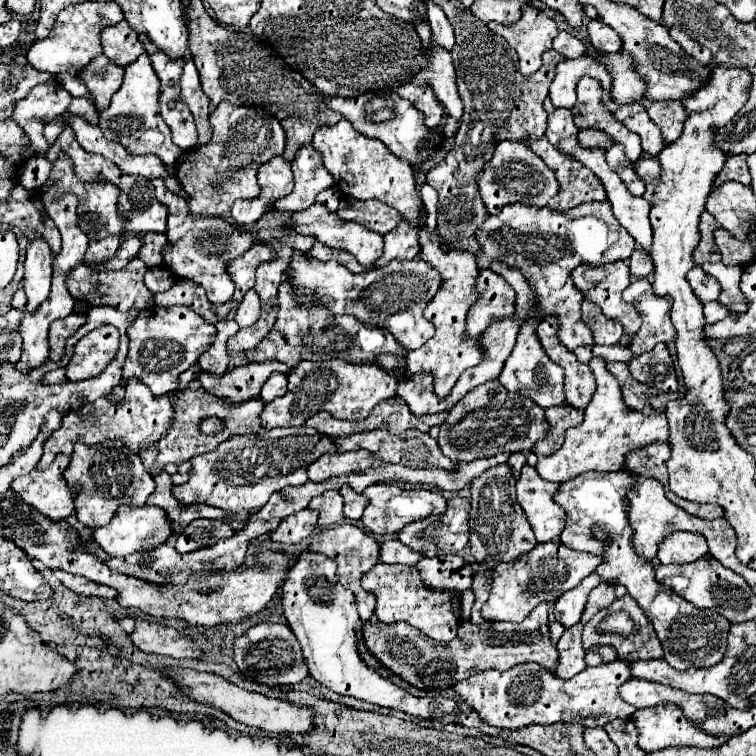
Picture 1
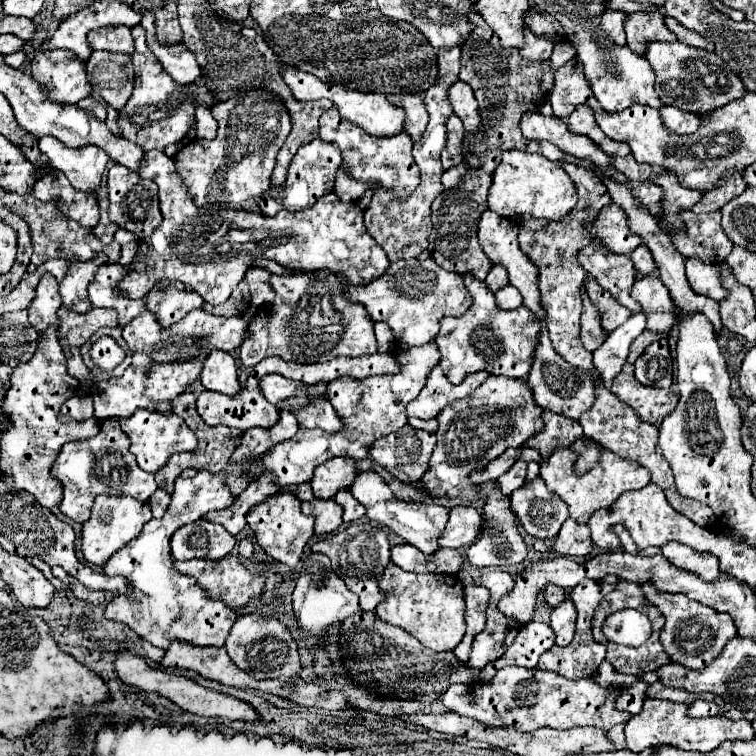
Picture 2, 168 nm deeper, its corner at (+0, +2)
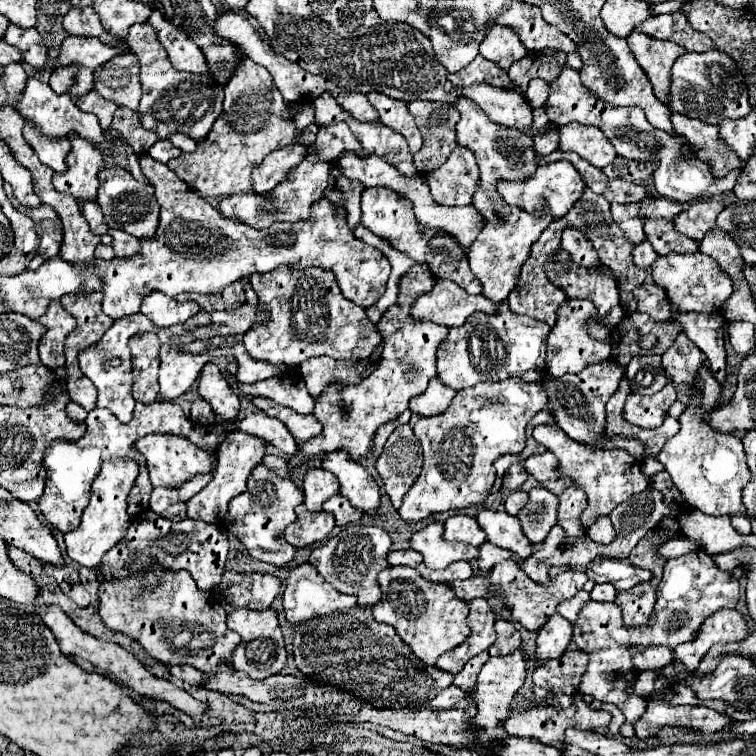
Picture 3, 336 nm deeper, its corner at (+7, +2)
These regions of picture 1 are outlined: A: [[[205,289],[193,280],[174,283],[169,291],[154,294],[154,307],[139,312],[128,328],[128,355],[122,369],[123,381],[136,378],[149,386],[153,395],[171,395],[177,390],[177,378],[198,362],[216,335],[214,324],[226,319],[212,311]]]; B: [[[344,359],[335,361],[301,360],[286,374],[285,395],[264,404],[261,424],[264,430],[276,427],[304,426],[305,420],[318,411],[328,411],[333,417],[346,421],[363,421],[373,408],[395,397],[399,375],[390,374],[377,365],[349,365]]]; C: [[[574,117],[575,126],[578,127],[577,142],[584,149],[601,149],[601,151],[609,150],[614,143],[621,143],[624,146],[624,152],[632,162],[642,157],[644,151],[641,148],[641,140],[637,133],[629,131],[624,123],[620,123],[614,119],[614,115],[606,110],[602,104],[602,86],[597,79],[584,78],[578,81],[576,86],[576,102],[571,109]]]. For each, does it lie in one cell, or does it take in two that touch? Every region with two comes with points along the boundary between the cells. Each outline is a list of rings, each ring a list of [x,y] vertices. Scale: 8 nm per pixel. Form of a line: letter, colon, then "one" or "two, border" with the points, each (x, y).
A: two, border (154, 306), (189, 306), (208, 323), (213, 324)
B: one
C: two, border (578, 129), (581, 127), (602, 129), (615, 142)

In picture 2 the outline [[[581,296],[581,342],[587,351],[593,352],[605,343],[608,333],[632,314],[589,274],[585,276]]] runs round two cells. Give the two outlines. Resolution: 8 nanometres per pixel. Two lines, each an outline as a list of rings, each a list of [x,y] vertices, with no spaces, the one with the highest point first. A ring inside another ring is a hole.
[[[589,274],[585,276],[584,289],[590,301],[598,307],[601,326],[607,333],[612,333],[632,315],[624,305],[621,305],[609,291],[603,289],[596,279]]]
[[[584,288],[581,290],[582,296],[582,313],[580,337],[582,345],[587,351],[596,351],[606,341],[608,333],[601,326],[600,312],[598,307],[590,301]]]

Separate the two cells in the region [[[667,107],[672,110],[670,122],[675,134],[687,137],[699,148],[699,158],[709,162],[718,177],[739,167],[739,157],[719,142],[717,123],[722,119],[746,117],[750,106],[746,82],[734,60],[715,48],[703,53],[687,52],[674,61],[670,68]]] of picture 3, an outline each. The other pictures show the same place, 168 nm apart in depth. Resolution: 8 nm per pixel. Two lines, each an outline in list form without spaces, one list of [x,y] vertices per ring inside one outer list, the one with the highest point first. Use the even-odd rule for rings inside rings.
[[[715,48],[703,53],[687,52],[670,68],[667,107],[673,113],[717,125],[722,119],[746,117],[750,106],[746,82],[734,60]]]
[[[678,113],[670,116],[670,122],[675,134],[687,137],[692,145],[699,148],[699,158],[709,162],[710,168],[718,177],[739,167],[738,154],[727,150],[727,147],[719,142],[717,125],[704,123],[699,119],[691,119],[691,117]]]

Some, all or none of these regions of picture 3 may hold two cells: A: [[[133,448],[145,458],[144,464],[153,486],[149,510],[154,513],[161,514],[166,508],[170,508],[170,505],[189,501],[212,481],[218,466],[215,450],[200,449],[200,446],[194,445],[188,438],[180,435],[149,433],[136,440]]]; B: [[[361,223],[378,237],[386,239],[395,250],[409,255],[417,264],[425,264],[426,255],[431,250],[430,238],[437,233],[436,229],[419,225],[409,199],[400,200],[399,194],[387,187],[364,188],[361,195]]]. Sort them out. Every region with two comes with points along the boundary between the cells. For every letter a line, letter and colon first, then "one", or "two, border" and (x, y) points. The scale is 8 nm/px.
A: two, border (208, 451), (208, 472), (197, 473), (177, 486), (153, 487)
B: one

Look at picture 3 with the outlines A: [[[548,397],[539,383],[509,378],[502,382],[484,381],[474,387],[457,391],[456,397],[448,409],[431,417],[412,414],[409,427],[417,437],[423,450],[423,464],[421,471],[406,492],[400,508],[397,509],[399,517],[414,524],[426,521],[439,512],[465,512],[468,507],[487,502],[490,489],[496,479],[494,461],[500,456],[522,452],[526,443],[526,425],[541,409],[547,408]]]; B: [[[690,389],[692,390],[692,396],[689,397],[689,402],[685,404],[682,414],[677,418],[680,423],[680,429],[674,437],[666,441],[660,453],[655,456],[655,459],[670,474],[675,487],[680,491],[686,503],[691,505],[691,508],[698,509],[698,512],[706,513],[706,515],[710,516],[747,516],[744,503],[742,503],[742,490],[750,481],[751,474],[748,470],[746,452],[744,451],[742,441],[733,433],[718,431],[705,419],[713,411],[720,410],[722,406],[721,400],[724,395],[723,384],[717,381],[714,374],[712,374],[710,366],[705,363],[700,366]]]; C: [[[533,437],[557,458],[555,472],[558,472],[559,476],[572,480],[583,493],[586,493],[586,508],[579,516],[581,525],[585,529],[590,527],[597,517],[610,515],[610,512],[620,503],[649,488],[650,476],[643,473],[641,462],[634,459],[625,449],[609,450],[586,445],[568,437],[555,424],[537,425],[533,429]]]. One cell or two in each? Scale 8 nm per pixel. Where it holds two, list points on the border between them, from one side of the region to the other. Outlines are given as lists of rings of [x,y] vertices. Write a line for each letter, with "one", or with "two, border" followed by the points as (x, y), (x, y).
A: one
B: one
C: one

